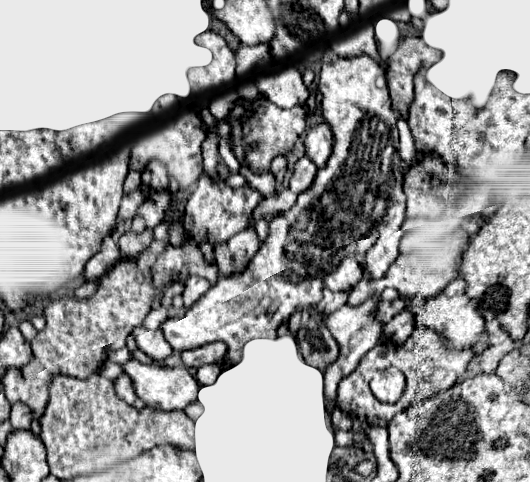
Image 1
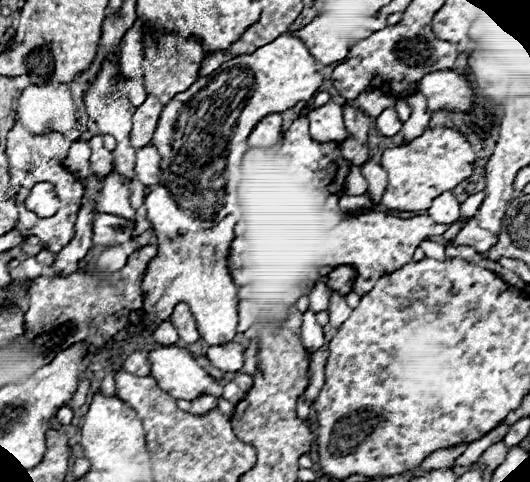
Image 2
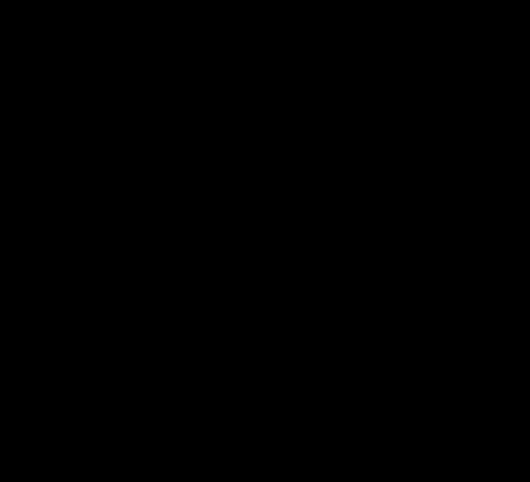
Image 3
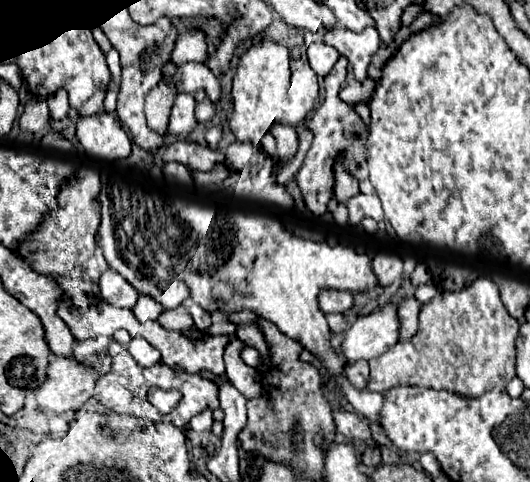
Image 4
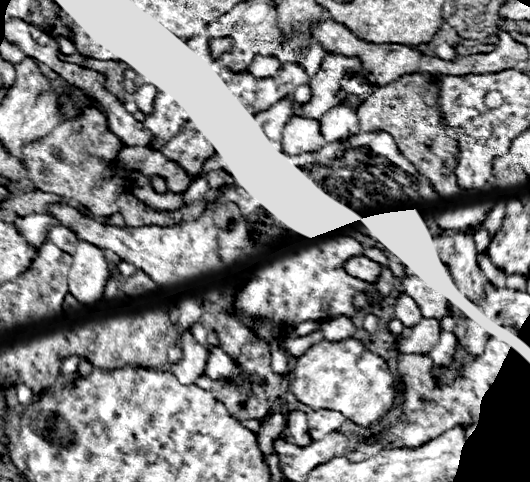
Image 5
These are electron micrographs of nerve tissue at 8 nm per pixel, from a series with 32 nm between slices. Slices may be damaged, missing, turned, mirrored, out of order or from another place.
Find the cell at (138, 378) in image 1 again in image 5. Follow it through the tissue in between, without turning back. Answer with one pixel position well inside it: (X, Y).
(89, 268)

